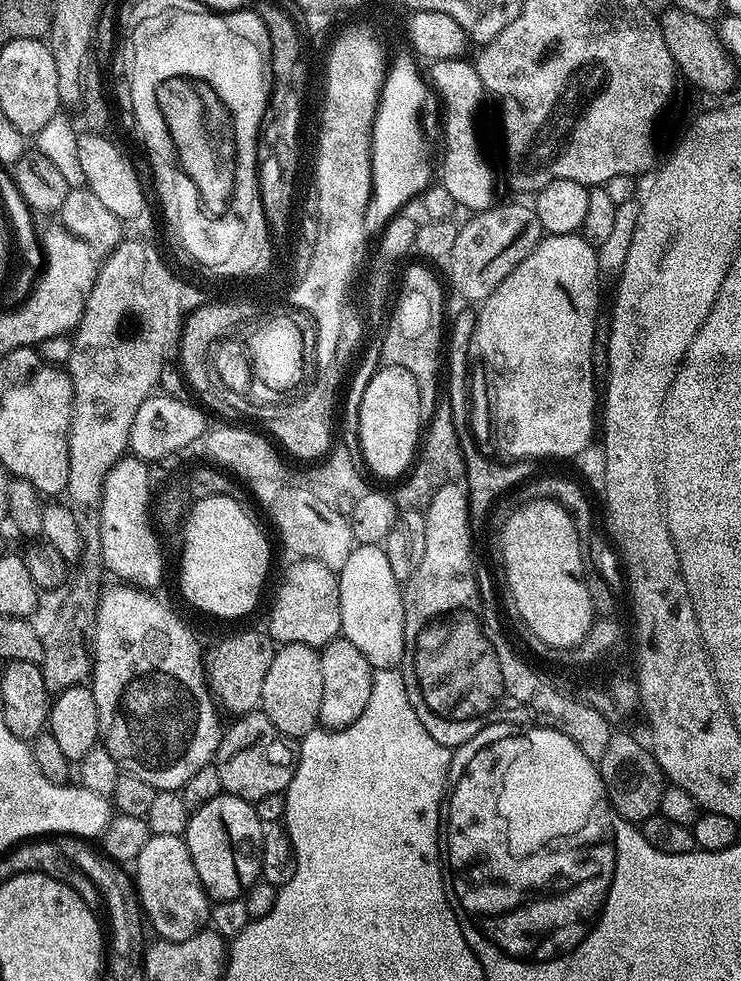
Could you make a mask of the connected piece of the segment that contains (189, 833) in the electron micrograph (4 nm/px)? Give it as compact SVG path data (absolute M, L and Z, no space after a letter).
M222 794L206 806L195 809L189 815L188 829L183 834L190 850L190 858L194 858L194 870L198 870L198 878L202 882L205 892L213 901L239 900L245 891L261 879L260 855L262 854L262 826L255 807L249 801Z

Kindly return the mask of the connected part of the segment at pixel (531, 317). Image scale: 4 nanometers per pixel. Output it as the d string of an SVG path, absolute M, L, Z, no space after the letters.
M562 234L561 236L545 235L536 249L512 271L502 283L493 290L479 305L474 333L474 348L480 351L482 359L488 363L488 376L492 379L492 404L496 407L496 428L500 431L500 448L505 457L516 462L536 462L539 456L553 456L556 460L564 460L567 456L576 458L580 452L586 450L593 443L592 431L598 428L598 377L596 368L592 365L592 347L594 346L594 330L596 329L596 315L599 314L600 279L602 273L598 266L596 248L587 244L580 234Z

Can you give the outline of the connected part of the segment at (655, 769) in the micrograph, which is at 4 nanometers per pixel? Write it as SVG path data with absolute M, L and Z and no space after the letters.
M622 730L613 731L610 743L606 745L606 754L602 754L598 761L598 771L612 809L624 820L643 822L659 813L666 777L656 757L645 745L643 748L634 737L619 731Z

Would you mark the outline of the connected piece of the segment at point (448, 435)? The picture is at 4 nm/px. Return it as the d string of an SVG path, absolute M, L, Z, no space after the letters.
M446 394L437 399L435 413L427 423L415 464L392 497L399 511L425 511L434 494L444 485L459 481L464 475L464 455L458 444L457 430L454 428L453 408Z

